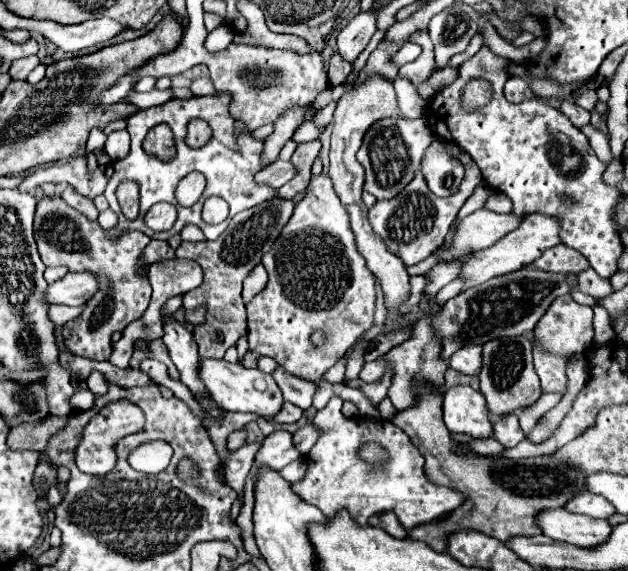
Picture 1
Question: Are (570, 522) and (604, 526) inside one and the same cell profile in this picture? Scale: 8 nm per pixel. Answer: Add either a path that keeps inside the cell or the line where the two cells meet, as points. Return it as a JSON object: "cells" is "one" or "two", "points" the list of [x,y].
{"cells":"one","points":[[586,528]]}

